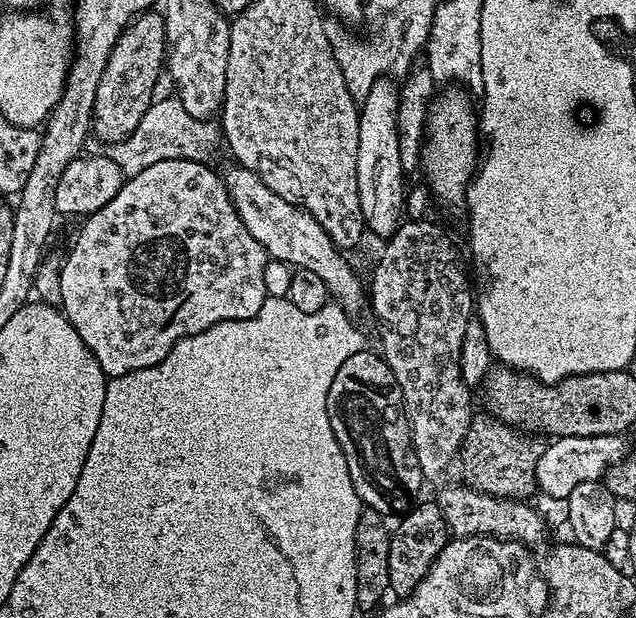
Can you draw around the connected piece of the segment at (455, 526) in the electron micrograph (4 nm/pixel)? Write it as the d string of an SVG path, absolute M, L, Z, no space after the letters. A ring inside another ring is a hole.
M458 483L454 488L445 488L435 496L435 503L441 508L445 523L454 537L500 536L506 540L520 540L529 546L536 545L536 540L544 538L545 520L532 508L532 503L489 496Z

